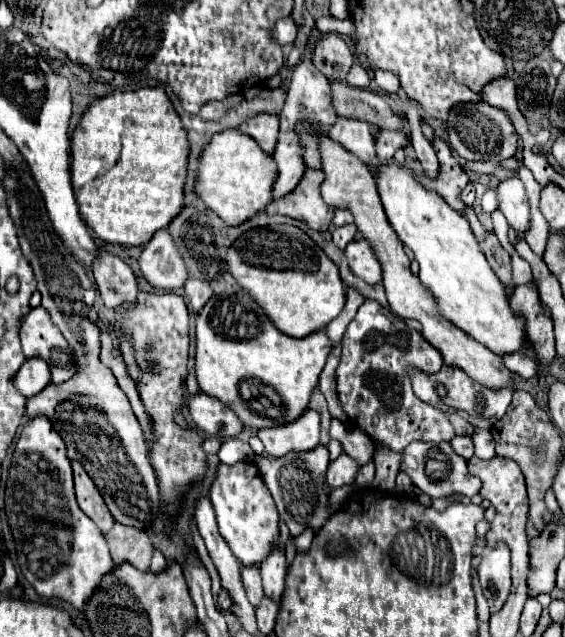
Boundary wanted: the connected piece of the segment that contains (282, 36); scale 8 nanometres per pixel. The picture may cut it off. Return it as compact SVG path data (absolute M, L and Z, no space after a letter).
M292 16L278 20L276 26L274 26L274 38L276 38L282 46L284 46L284 44L292 44L294 38L296 38L296 34L298 34L298 24L296 24L296 20L294 20Z

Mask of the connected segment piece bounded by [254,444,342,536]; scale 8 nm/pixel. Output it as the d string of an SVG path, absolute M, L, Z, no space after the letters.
M318 444L314 450L306 452L290 452L282 458L270 458L270 456L256 456L256 466L260 470L262 480L266 482L276 508L280 512L280 518L288 526L292 536L302 534L308 526L318 530L330 516L330 512L336 512L342 506L328 508L328 496L332 488L326 484L326 468L330 462L328 448Z

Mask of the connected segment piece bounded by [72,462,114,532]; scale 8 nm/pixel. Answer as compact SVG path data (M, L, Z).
M72 462L72 470L74 470L74 486L76 486L76 498L78 504L82 508L82 512L102 530L108 532L112 528L112 516L96 488L96 484L90 480L90 476L86 474L86 470L82 468L80 462Z

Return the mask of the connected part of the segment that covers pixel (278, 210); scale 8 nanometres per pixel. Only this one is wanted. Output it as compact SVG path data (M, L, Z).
M306 168L302 182L290 194L286 194L286 198L278 198L268 204L268 214L284 214L296 218L318 232L328 230L334 216L334 208L330 208L320 196L318 188L322 180L322 172Z

